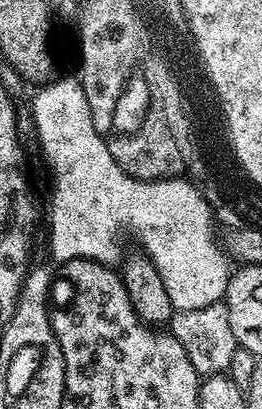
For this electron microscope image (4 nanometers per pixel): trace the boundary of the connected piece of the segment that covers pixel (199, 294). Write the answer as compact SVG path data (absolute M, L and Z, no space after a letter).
M74 75L67 76L64 80L58 78L52 79L50 82L44 83L43 88L29 104L29 111L34 120L34 135L39 135L39 144L43 147L43 156L47 159L47 164L51 167L51 256L58 262L66 262L76 258L81 260L97 260L100 262L111 262L115 256L115 231L122 224L128 224L133 231L139 235L142 251L150 256L152 264L161 274L161 282L165 282L165 294L169 294L169 302L172 309L175 310L193 310L201 307L207 307L210 304L217 303L224 299L227 293L227 282L229 279L228 257L220 248L220 245L211 241L211 213L213 208L208 204L202 194L190 183L186 178L166 178L158 180L138 180L129 173L128 169L123 168L119 164L116 153L107 149L105 141L99 137L99 132L95 129L96 117L91 114L89 102L85 98L85 90L79 84L78 79Z

